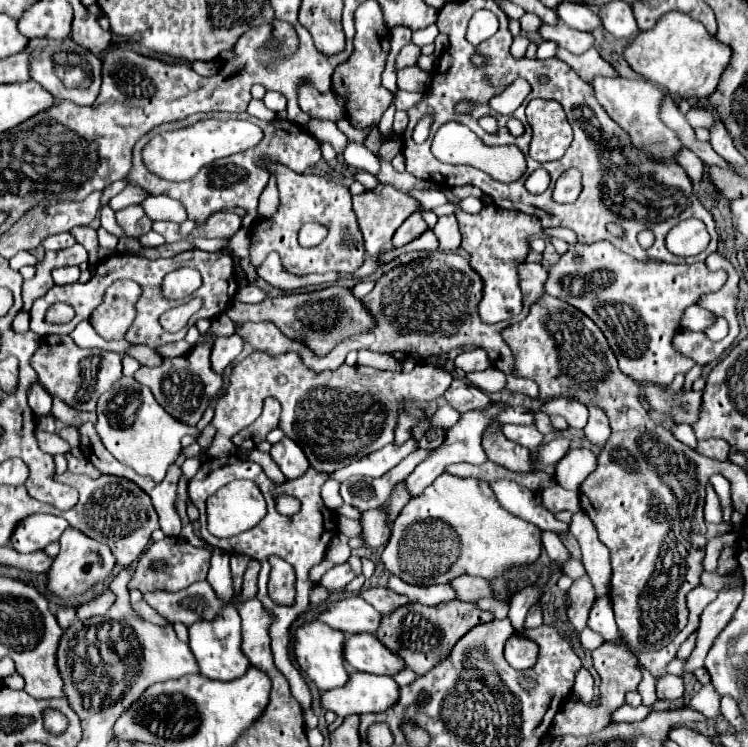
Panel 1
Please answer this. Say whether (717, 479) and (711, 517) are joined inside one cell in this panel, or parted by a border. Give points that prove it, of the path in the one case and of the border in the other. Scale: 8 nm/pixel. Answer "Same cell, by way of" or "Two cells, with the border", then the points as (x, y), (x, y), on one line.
Two cells, with the border (709, 484), (713, 485), (714, 490), (716, 491), (719, 497), (721, 503), (721, 510), (723, 511), (723, 522)

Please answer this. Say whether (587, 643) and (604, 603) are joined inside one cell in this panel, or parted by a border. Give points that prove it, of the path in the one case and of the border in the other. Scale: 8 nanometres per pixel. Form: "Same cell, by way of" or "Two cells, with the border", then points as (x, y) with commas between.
Two cells, with the border (587, 625), (596, 633), (602, 635), (605, 642)

